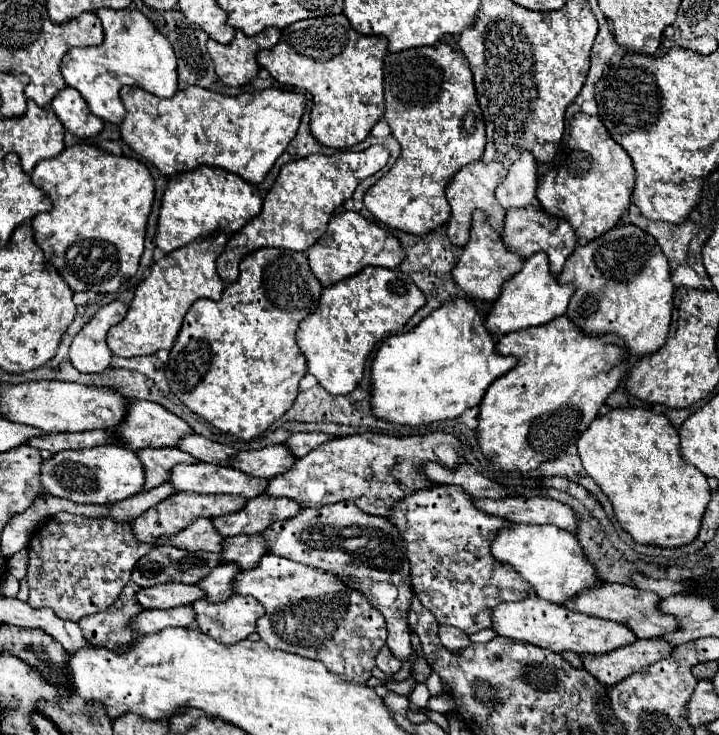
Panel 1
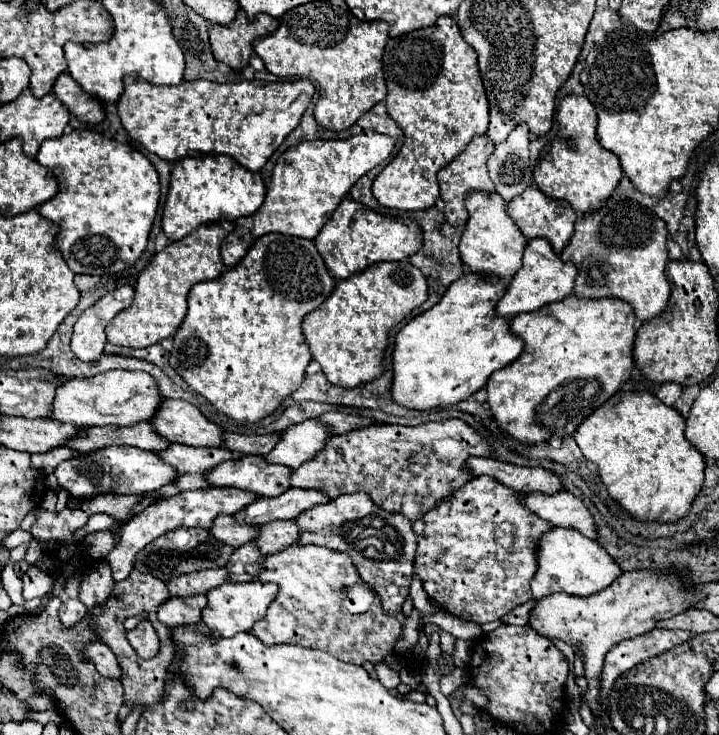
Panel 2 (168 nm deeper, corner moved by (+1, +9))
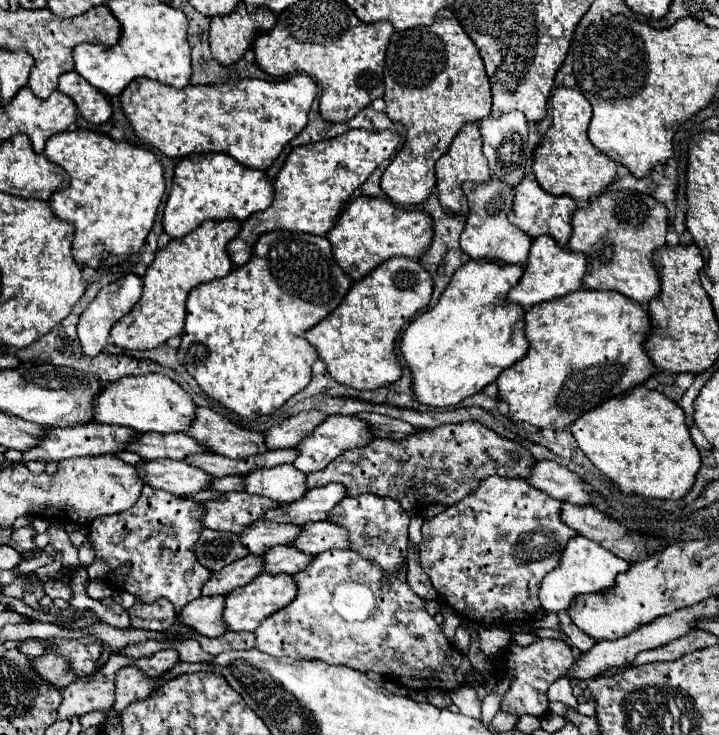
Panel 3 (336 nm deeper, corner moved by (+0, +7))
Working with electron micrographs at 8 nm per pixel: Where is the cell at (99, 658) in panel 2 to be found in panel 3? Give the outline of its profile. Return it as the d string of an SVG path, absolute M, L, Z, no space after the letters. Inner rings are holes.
M124 666L116 672L116 712L122 712L130 702L148 698L150 692L158 686L158 680L142 676L136 666Z

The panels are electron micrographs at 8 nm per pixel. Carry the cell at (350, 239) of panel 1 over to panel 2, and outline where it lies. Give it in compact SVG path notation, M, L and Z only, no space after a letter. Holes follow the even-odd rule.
M345 198L315 238L315 244L331 274L339 280L345 280L371 264L383 260L405 260L413 256L421 248L421 226L415 220L391 220L355 200Z

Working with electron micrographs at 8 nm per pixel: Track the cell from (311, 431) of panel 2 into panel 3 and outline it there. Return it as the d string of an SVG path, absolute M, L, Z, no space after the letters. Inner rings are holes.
M328 416L322 424L318 424L318 428L314 428L310 434L306 434L300 440L300 444L294 448L298 452L294 466L304 474L324 470L338 454L342 454L344 450L368 444L370 438L372 438L370 428L366 428L366 424L362 424L362 420L358 420L354 416Z

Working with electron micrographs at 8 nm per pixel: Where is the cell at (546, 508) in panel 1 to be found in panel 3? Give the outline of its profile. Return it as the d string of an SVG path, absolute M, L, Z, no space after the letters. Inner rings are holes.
M564 502L562 508L560 508L560 518L566 526L570 526L572 530L576 530L578 534L582 534L584 538L590 538L594 542L598 542L600 546L604 546L606 550L614 552L616 556L624 558L626 562L638 562L638 560L644 560L646 556L654 554L656 550L662 548L662 544L654 538L646 538L646 536L640 536L640 534L630 534L624 530L624 526L620 526L618 522L610 520L608 516L604 516L602 512L598 512L594 506L576 506L576 504L570 504L570 502Z

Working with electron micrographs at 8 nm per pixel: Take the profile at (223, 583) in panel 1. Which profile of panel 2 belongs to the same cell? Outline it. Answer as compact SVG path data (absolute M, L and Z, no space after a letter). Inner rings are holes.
M249 542L241 548L237 548L225 566L229 570L229 582L249 582L257 580L257 574L261 572L263 554L257 550L255 542Z

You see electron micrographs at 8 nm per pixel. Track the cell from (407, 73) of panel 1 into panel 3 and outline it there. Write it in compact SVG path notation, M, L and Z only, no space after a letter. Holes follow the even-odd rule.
M444 8L430 26L392 34L386 50L384 84L386 114L404 124L406 144L382 174L380 186L394 204L416 206L436 188L434 164L448 152L460 128L490 116L490 80L478 48L460 28L452 10Z

